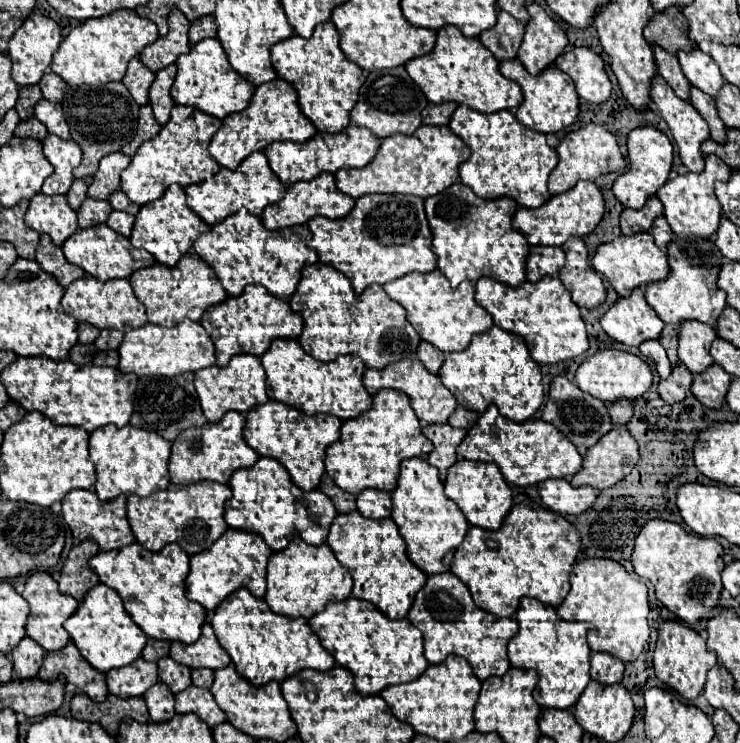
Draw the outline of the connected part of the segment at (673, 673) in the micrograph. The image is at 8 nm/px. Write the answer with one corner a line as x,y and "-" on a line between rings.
664,621
658,629
658,641
654,649
654,673
660,681
680,693
686,701
694,701
706,683
706,675
712,667
716,667
718,657
706,649
706,641
694,629
678,623
678,621

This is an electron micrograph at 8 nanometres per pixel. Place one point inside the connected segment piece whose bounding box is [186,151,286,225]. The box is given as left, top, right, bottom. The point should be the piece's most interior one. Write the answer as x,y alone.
253,186

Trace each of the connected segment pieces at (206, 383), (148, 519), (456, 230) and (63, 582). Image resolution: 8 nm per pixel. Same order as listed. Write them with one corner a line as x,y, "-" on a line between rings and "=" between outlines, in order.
236,355
230,359
230,363
226,367
212,365
208,369
196,371
194,387
200,397
202,411
210,423
218,423
224,417
224,413
228,413
228,411
246,413
252,407
268,401
266,373
260,363
260,357
256,357
256,355
=
196,483
196,485
170,485
164,491
156,491
148,497
130,495
126,509
128,521
136,541
152,553
158,553
168,543
178,543
188,555
200,553
228,529
224,521
224,503
232,497
228,485
222,483
=
462,183
426,199
426,215
434,235
432,251
438,257
438,269
448,277
454,289
462,281
476,283
480,277
492,277
508,287
518,287
526,281
530,245
522,233
512,229
516,209
516,201
508,197
484,201
=
82,541
80,545
72,547
62,573
60,573
60,591
64,595
74,597
76,601
84,601
84,595
100,583
100,579
96,577
96,573
90,573
90,555
96,555
100,551
100,547
96,545
96,541

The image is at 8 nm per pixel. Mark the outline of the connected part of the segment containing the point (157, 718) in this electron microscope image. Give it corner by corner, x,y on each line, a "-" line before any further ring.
164,683
154,685
152,689
148,689
148,693
144,695
144,701
148,705
148,713
150,719
154,723
162,723
162,721
170,721
176,711
174,711
174,693
164,687

